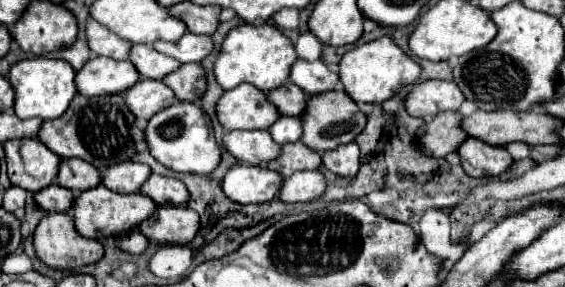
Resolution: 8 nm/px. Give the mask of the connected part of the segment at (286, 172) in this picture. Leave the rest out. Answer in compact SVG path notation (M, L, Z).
M293 142L283 146L281 156L267 164L267 168L279 170L283 178L289 178L297 170L317 170L319 166L321 166L321 156L303 142Z

